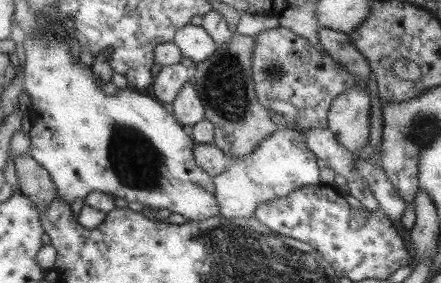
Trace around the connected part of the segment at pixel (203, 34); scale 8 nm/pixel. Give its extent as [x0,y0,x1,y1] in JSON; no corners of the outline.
[174,24,217,64]

